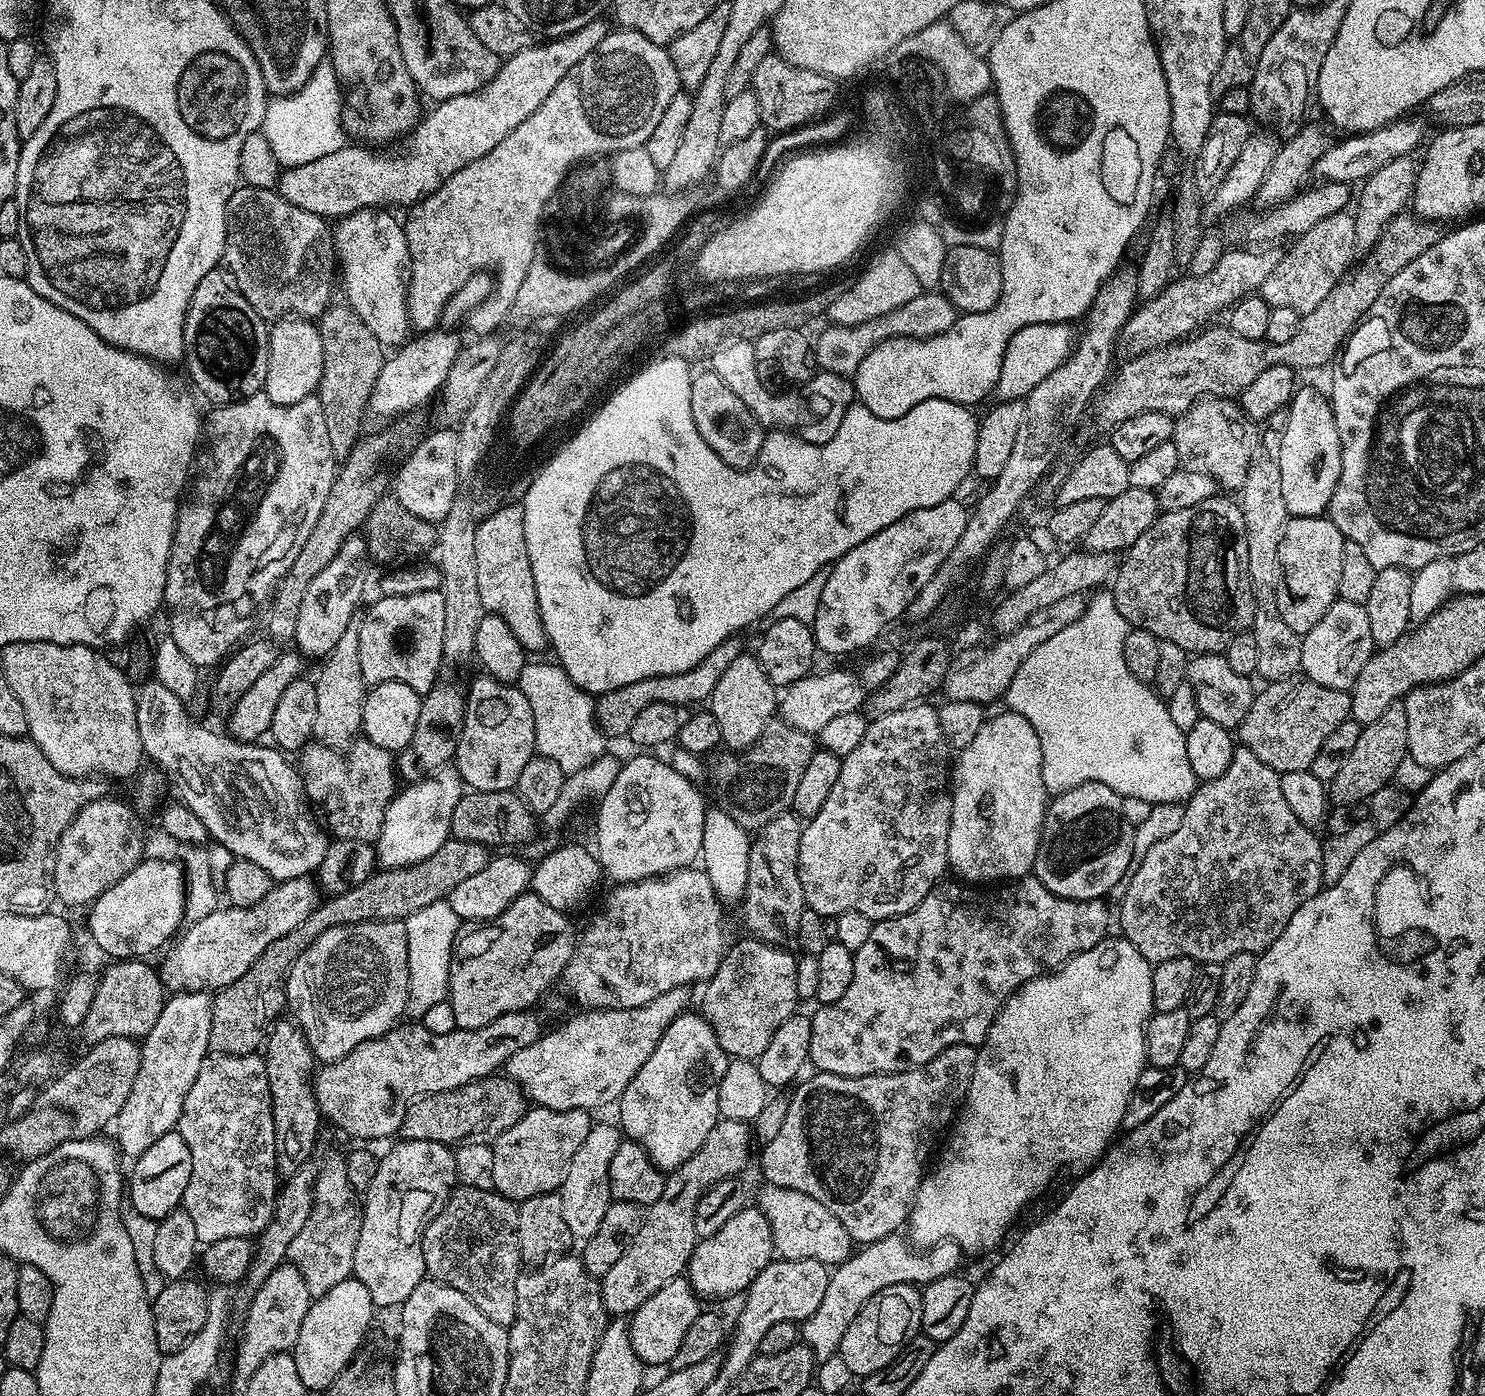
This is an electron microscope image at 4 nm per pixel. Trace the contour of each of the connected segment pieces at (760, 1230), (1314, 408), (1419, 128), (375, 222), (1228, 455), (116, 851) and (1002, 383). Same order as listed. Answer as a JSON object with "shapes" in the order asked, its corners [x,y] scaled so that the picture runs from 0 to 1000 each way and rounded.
{"shapes":[[[[502,864],[486,878],[482,884],[478,884],[473,886],[469,890],[469,895],[466,896],[466,900],[462,909],[463,918],[466,919],[466,923],[469,925],[469,928],[476,930],[476,928],[493,928],[495,926],[500,926],[508,918],[508,915],[516,907],[520,905],[523,893],[521,887],[519,881],[519,875],[512,869],[511,865]]],[[[873,277],[867,287],[862,333],[866,365],[870,370],[892,369],[904,337],[904,317],[897,296],[897,287],[886,278]]],[[[951,85],[939,86],[937,89],[926,92],[922,95],[906,97],[902,99],[905,100],[901,101],[900,103],[900,101],[895,102],[894,106],[890,110],[890,113],[888,113],[885,121],[886,125],[889,125],[888,128],[892,130],[910,133],[912,133],[912,129],[918,130],[928,122],[931,122],[931,119],[933,119],[933,116],[942,112],[953,110],[953,106],[956,102],[958,102],[957,104],[960,102],[959,89],[956,86],[948,85]]],[[[245,149],[244,151],[237,152],[234,155],[230,155],[225,163],[225,182],[229,193],[230,192],[230,202],[234,212],[233,216],[241,225],[249,238],[255,242],[258,249],[265,249],[271,247],[275,241],[277,229],[275,226],[275,205],[277,201],[277,186],[275,175],[273,173],[271,160],[267,158],[263,151],[261,150]]],[[[815,284],[806,287],[793,299],[789,317],[791,318],[795,330],[802,331],[808,337],[815,340],[822,350],[834,351],[839,345],[839,334],[842,334],[846,309],[846,302],[842,301],[832,286]]],[[[75,572],[61,574],[48,587],[47,592],[44,592],[36,617],[35,638],[38,645],[61,648],[98,615],[97,602],[92,597],[92,587],[88,580],[82,574]]],[[[696,231],[687,235],[678,246],[675,254],[673,272],[669,279],[670,284],[674,287],[686,287],[692,284],[700,274],[715,261],[723,248],[723,238],[719,231]]]]}

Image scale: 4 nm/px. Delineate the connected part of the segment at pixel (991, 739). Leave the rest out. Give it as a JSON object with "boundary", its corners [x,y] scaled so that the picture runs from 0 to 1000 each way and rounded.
{"boundary":[[[675,509],[671,513],[666,512],[663,519],[656,526],[656,532],[653,532],[650,536],[646,537],[642,547],[640,550],[640,564],[641,566],[641,588],[640,589],[640,597],[638,598],[638,622],[644,624],[647,631],[649,632],[684,632],[692,628],[696,624],[698,612],[700,608],[700,595],[703,594],[703,585],[706,582],[707,569],[702,560],[702,532],[699,532],[699,526],[688,511],[681,509]]]}

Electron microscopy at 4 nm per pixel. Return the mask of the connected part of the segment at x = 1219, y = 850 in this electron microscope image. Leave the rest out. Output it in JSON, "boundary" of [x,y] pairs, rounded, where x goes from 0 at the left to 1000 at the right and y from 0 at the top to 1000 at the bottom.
{"boundary":[[[833,535],[832,539],[828,543],[828,549],[826,550],[826,554],[823,554],[817,559],[810,559],[805,567],[800,571],[797,577],[797,582],[796,589],[794,590],[793,595],[784,600],[781,603],[778,603],[774,607],[772,613],[769,615],[769,619],[764,625],[761,635],[759,635],[758,642],[754,648],[754,665],[756,673],[761,674],[772,686],[773,690],[778,692],[785,689],[785,686],[801,686],[808,691],[824,691],[825,688],[831,686],[831,683],[839,683],[840,682],[849,683],[857,677],[858,672],[866,666],[866,660],[871,658],[871,652],[874,652],[882,643],[885,643],[889,639],[892,633],[892,605],[886,599],[884,594],[881,591],[874,589],[871,586],[871,580],[869,580],[866,572],[863,569],[862,562],[862,554],[853,549],[853,546],[847,544],[847,540],[842,539],[841,536]]]}

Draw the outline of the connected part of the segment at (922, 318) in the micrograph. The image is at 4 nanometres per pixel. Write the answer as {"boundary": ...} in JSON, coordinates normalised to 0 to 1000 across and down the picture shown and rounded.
{"boundary":[[[622,208],[619,212],[613,213],[609,219],[599,222],[595,226],[584,229],[575,234],[558,231],[558,235],[552,238],[552,241],[548,244],[548,258],[556,266],[561,266],[565,269],[573,270],[578,265],[580,256],[589,251],[595,244],[599,244],[601,241],[616,241],[618,244],[623,244],[624,241],[632,240],[642,235],[645,224],[644,221],[636,213],[632,208]]]}

